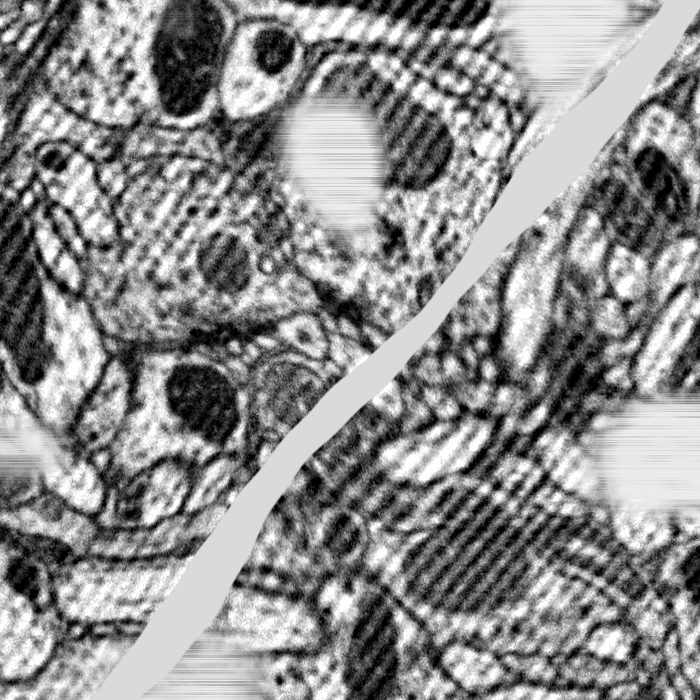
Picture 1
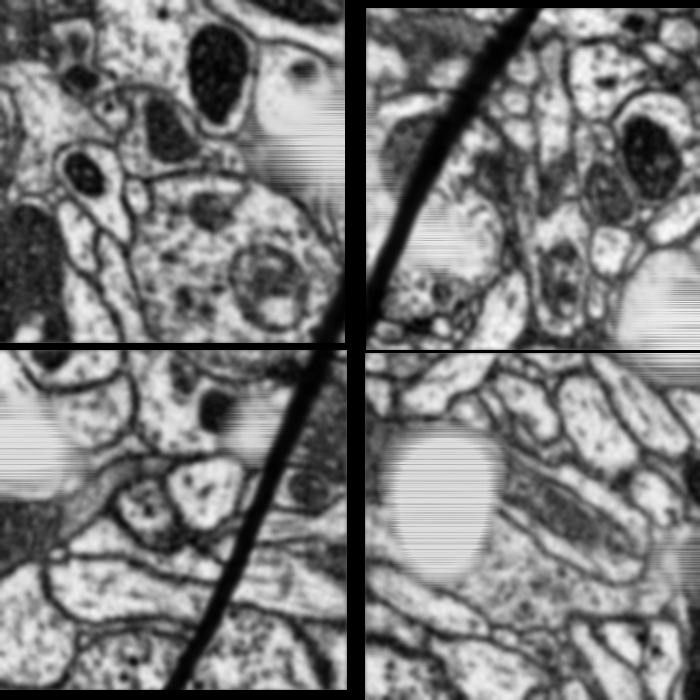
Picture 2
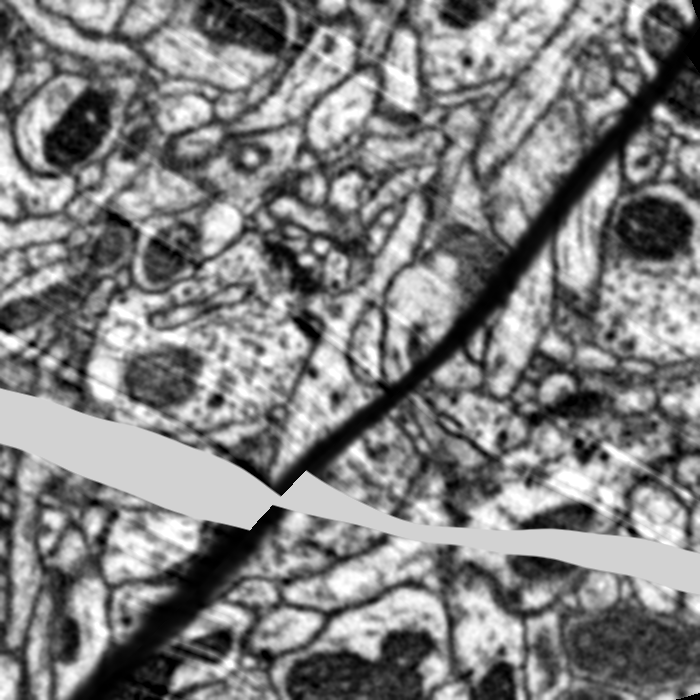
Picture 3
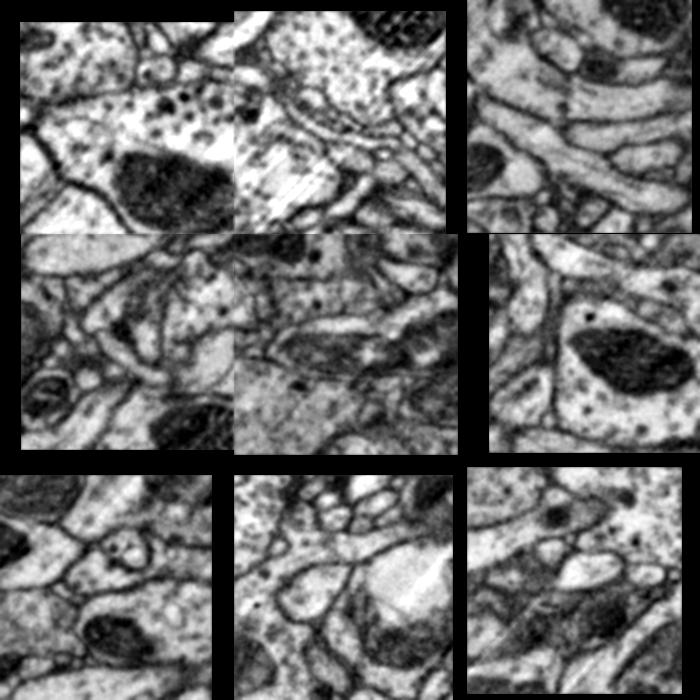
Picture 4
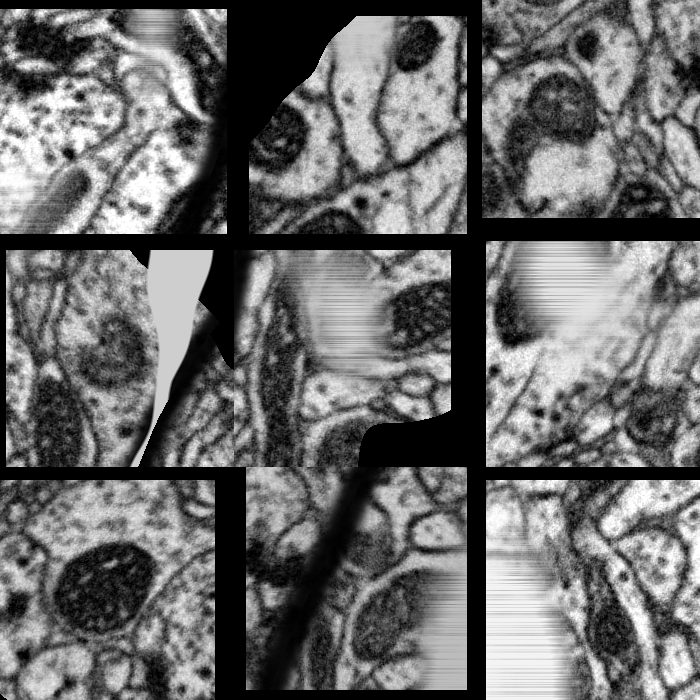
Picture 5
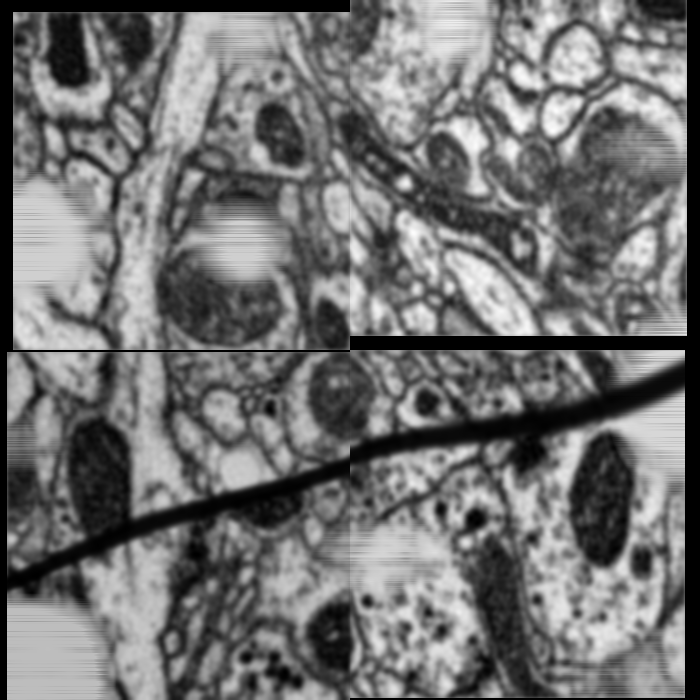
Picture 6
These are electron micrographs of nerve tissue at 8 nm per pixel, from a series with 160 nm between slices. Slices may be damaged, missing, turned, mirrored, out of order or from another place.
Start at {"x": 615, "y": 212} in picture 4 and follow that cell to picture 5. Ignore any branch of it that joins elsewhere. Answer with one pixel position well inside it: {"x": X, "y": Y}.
{"x": 682, "y": 150}

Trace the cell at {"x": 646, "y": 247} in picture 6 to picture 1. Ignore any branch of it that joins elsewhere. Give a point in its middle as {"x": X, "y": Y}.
{"x": 629, "y": 271}

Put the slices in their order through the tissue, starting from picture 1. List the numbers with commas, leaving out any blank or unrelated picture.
1, 2, 3, 4, 5, 6

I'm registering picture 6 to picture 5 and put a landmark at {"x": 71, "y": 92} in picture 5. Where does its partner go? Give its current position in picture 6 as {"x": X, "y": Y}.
{"x": 432, "y": 495}

